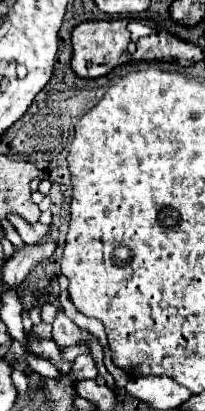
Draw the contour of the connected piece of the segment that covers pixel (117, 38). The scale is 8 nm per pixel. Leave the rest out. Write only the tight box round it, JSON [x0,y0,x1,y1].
[71,19,133,77]

